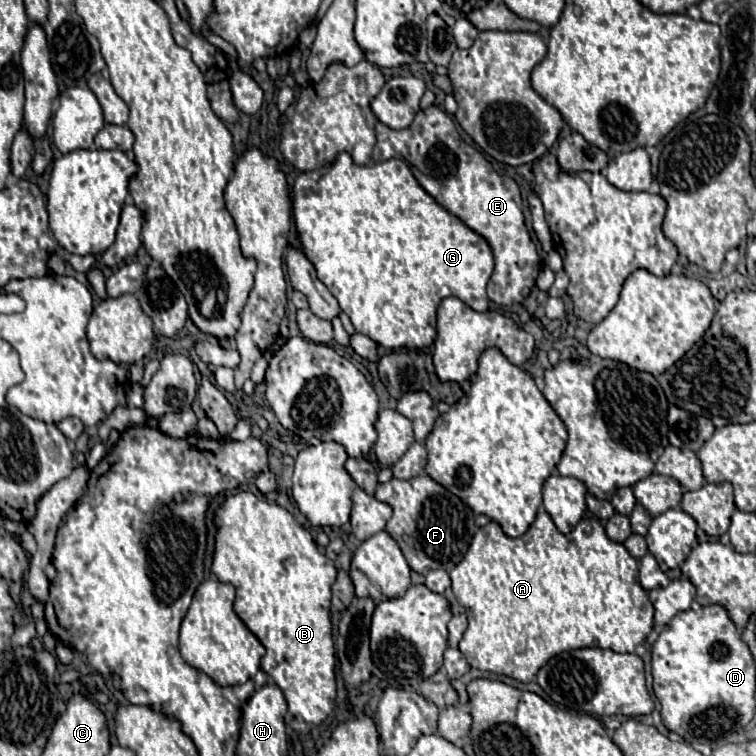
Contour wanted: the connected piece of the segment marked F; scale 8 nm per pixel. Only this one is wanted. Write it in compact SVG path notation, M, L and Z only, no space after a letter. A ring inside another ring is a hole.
M420 474L412 480L392 478L386 484L378 484L374 496L392 506L394 514L386 524L386 532L400 546L408 566L420 574L426 574L434 568L450 572L464 558L474 532L478 530L474 524L474 512L426 474Z

